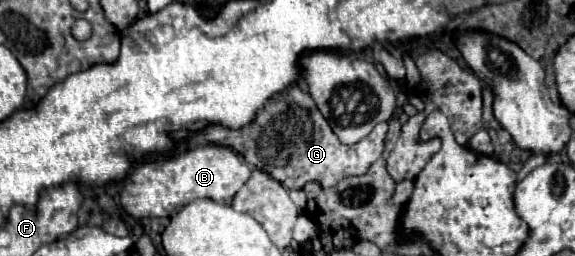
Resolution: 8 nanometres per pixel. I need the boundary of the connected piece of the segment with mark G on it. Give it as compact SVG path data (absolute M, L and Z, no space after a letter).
M288 86L286 90L274 94L272 100L258 110L256 118L242 128L234 130L222 124L210 124L198 132L178 130L178 132L172 132L170 136L174 142L184 142L188 138L192 140L206 138L212 144L228 146L240 152L248 164L272 174L272 178L282 182L286 188L300 190L304 188L306 182L312 182L312 180L322 184L324 188L330 188L330 186L336 186L336 182L340 182L342 178L366 174L368 168L384 152L386 130L388 130L388 124L378 122L366 138L362 138L352 146L344 146L338 142L336 134L320 114L312 96L300 90L300 86Z

